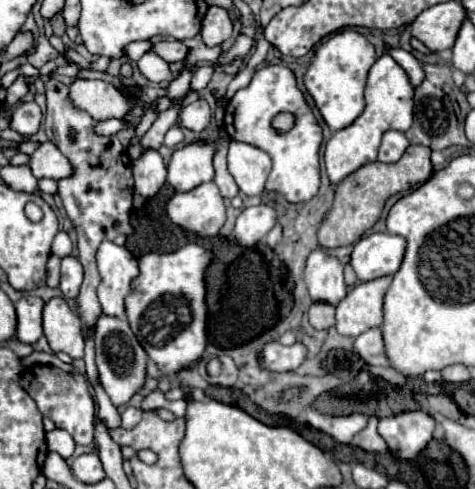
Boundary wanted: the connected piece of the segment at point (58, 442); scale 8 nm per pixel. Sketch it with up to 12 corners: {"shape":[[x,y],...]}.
{"shape":[[63,429],[45,435],[47,449],[63,459],[73,455],[75,441]]}

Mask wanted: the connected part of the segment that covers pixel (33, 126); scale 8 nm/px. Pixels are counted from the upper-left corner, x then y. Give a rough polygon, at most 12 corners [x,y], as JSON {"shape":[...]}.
{"shape":[[35,101],[19,103],[9,129],[35,135],[41,109]]}

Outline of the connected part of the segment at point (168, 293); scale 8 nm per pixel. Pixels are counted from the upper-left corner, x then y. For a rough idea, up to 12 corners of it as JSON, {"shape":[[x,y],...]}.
{"shape":[[197,243],[139,257],[125,321],[163,373],[207,345]]}

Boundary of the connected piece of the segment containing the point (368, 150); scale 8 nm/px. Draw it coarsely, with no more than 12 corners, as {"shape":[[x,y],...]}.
{"shape":[[389,53],[369,69],[365,111],[333,133],[331,187],[377,161],[385,131],[413,123],[413,85]]}

